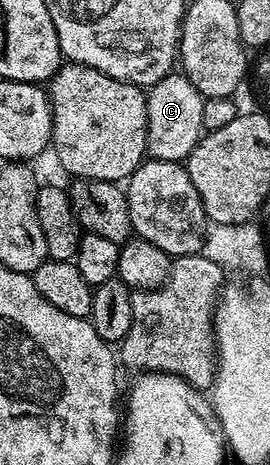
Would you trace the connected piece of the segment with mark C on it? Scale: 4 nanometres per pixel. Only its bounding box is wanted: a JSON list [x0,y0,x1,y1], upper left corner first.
[147,70,206,161]

